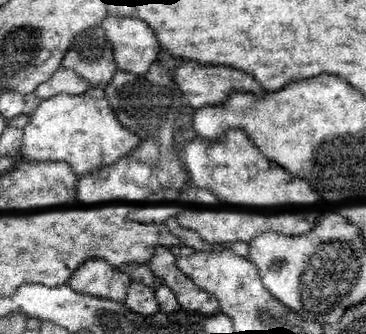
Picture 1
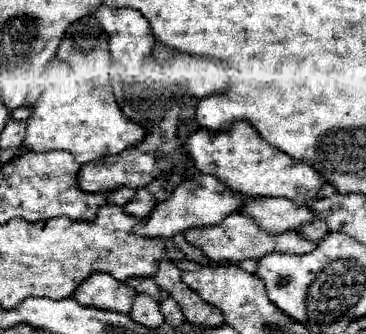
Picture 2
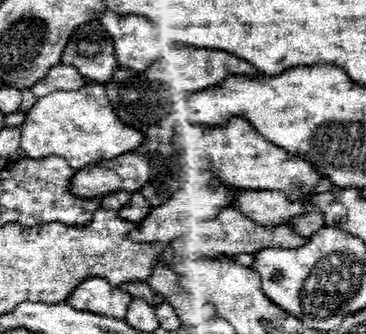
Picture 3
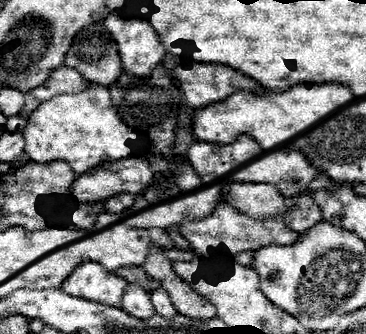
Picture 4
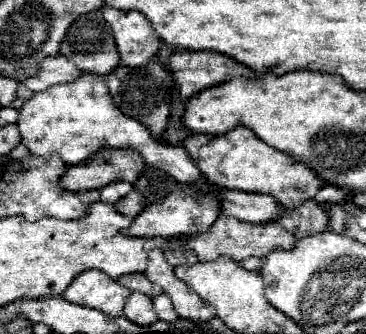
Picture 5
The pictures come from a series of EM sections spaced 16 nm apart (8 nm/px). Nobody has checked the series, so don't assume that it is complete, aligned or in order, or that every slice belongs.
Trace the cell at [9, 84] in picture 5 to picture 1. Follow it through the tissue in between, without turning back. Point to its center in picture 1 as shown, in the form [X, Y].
[11, 104]

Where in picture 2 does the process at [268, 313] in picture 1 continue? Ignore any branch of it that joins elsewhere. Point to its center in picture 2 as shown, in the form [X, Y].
[242, 298]

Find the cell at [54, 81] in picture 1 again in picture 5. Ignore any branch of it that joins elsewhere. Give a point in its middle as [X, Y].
[53, 70]

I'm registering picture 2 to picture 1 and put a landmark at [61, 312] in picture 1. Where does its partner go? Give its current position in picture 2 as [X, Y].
[67, 324]

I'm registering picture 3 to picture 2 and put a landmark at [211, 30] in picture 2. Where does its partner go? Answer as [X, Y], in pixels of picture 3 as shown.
[216, 25]

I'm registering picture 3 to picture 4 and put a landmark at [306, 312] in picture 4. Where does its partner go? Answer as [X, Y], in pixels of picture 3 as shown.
[309, 313]

